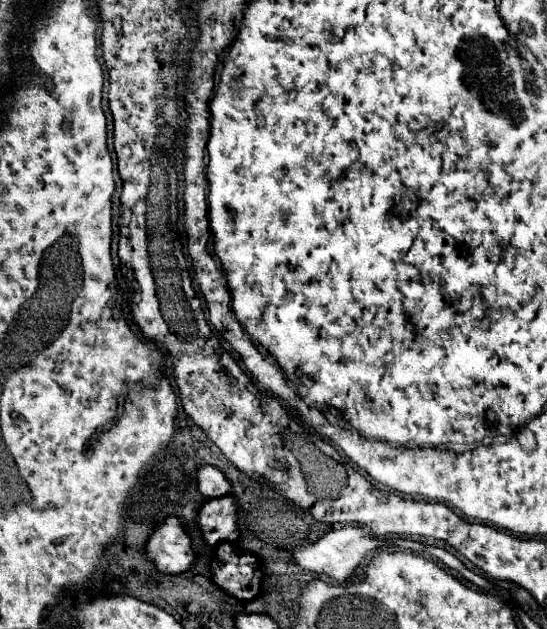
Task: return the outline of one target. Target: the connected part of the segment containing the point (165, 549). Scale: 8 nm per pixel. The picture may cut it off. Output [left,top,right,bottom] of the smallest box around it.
[146,517,196,573]

